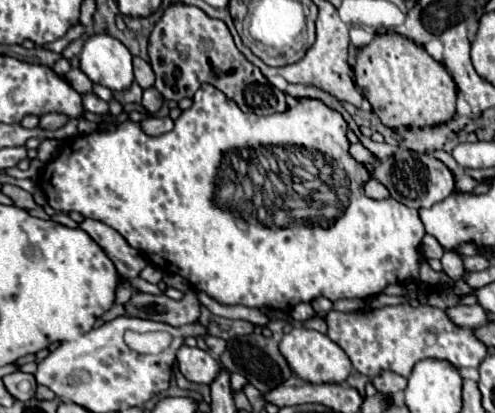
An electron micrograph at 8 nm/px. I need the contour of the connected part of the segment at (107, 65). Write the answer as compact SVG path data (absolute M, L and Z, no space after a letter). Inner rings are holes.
M93 34L83 44L79 54L81 70L91 82L103 84L109 90L125 90L133 82L131 52L109 34Z

